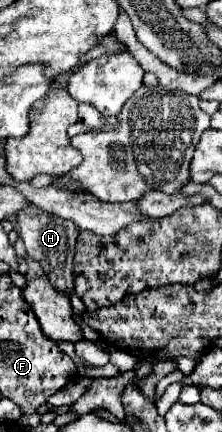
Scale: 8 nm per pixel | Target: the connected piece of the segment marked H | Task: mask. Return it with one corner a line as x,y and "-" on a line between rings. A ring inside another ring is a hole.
19,210
17,214
17,228
19,228
19,238
25,244
27,256
37,260
49,278
51,286
61,292
73,292
73,254
75,254
75,242
79,236
79,228
65,218
59,218
55,214
47,212
37,212
29,214
27,210

